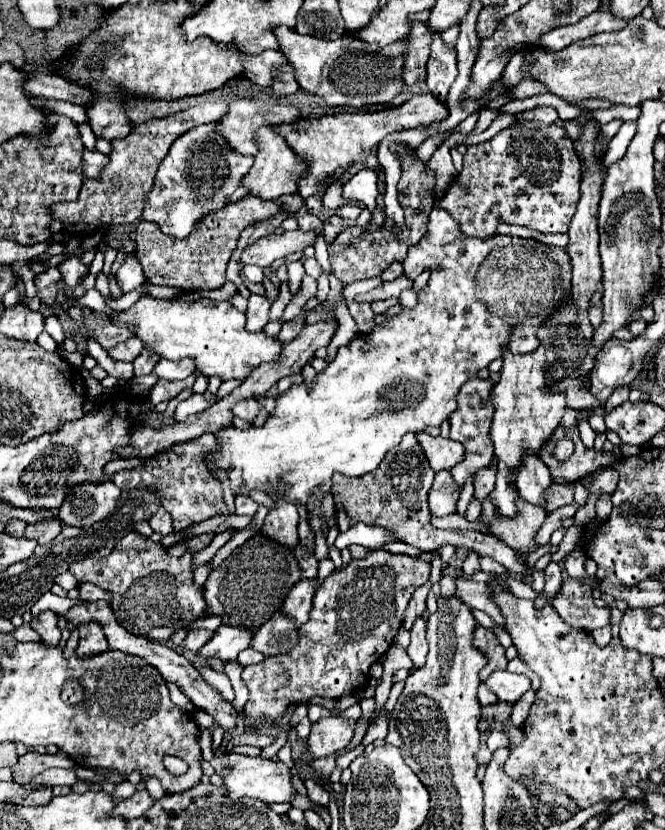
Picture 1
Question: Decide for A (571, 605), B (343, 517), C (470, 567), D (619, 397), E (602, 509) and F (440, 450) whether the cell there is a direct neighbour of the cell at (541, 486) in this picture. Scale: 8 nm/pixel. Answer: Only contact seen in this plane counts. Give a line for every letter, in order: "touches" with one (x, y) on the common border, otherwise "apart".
A: apart
B: apart
C: apart
D: apart
E: apart
F: apart

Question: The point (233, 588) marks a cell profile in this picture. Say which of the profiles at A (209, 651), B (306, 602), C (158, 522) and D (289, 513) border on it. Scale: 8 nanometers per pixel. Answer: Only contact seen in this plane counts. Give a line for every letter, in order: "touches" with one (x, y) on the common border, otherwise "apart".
A: touches (239, 625)
B: touches (287, 593)
C: apart
D: touches (277, 540)

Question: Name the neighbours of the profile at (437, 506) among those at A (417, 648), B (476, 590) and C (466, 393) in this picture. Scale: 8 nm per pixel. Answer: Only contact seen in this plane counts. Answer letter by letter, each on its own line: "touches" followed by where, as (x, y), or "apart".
A: apart
B: apart
C: touches (453, 481)

